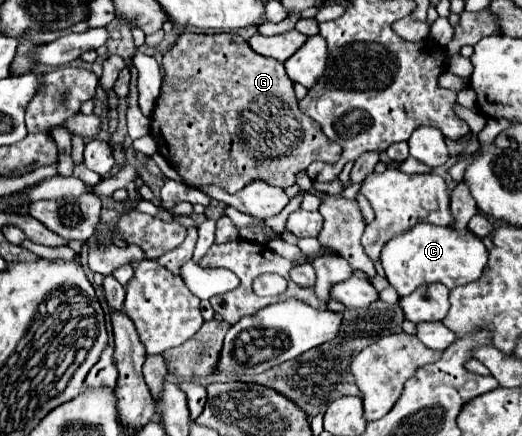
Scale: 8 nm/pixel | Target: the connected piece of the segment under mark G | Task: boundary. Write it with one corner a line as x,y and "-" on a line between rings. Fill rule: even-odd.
181,33
179,39
175,41
175,45
163,55
163,87
161,87
161,97
157,99
157,105
153,109
151,115
151,135
159,145
159,153
171,163
171,167
181,175
181,179
185,181
185,185
189,187
205,187
205,185
217,185
227,193
235,193
239,189
243,189
247,185
247,181
251,179
263,179
275,187
289,187
295,183
295,175
301,169
307,169
311,165
311,161
323,161
323,163
335,163
341,157
341,147
339,143
331,143
325,135
323,129
313,121
307,119
299,107
297,107
297,97
293,91
293,81
287,77
283,63
279,63
277,59
271,57
263,57
259,53
255,53
247,41
239,35
233,33
215,33
215,35
205,35
205,33

